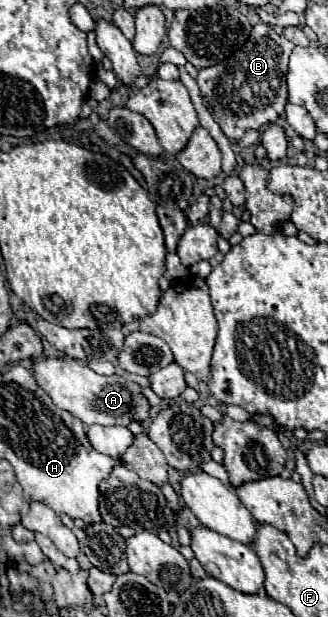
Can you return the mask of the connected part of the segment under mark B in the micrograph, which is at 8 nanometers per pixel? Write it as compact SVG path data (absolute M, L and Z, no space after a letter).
M257 23L251 29L251 37L243 49L221 61L219 65L199 69L197 83L201 89L203 105L211 111L229 139L241 139L247 129L261 129L263 125L275 123L285 113L287 103L287 63L293 51L293 43L279 35L271 25Z

